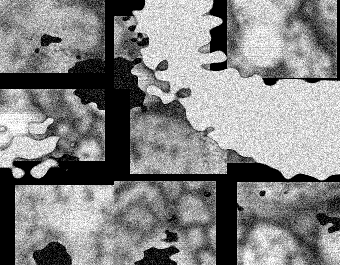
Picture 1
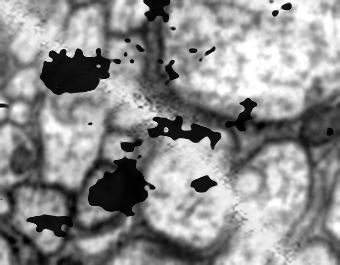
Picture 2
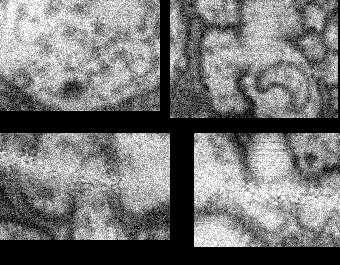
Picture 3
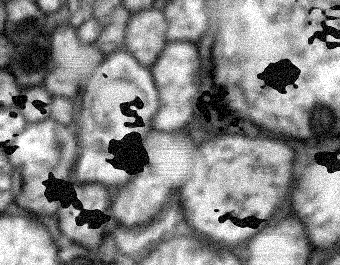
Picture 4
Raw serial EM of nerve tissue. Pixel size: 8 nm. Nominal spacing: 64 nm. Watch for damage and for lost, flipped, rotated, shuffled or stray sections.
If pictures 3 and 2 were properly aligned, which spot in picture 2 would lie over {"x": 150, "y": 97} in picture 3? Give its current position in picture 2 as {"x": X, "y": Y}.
{"x": 186, "y": 108}

